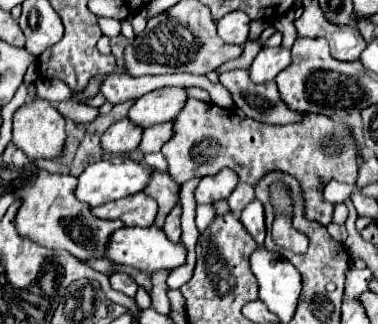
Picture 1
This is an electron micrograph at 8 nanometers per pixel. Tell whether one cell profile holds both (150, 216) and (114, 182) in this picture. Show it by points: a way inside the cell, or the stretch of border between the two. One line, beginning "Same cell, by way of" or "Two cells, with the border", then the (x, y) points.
Two cells, with the border (91, 207), (101, 206), (106, 204), (106, 202), (113, 202), (114, 200), (144, 191)

